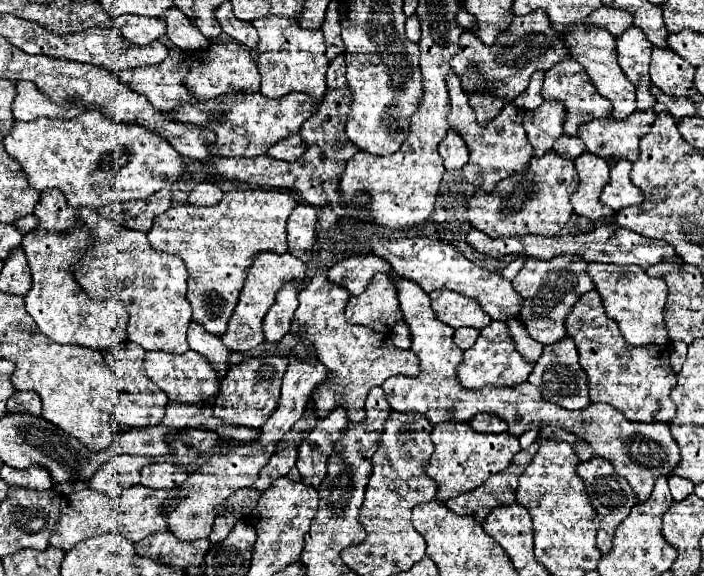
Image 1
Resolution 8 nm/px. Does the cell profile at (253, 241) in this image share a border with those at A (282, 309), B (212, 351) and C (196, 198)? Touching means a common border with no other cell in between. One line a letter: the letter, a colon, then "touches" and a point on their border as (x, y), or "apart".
A: apart
B: touches (205, 328)
C: touches (206, 206)

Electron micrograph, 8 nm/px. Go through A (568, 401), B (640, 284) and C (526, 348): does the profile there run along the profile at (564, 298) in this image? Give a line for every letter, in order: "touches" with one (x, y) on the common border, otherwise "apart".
A: touches (555, 341)
B: touches (591, 278)
C: touches (528, 334)

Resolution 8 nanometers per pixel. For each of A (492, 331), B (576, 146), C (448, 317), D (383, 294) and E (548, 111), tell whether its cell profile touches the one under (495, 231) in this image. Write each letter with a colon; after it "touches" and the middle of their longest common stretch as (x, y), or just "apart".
A: apart
B: touches (561, 156)
C: apart
D: apart
E: touches (543, 154)

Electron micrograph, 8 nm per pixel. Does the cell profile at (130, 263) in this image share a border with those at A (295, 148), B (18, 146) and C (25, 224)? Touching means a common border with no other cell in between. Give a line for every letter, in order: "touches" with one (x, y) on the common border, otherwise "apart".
A: apart
B: touches (65, 199)
C: touches (37, 219)

